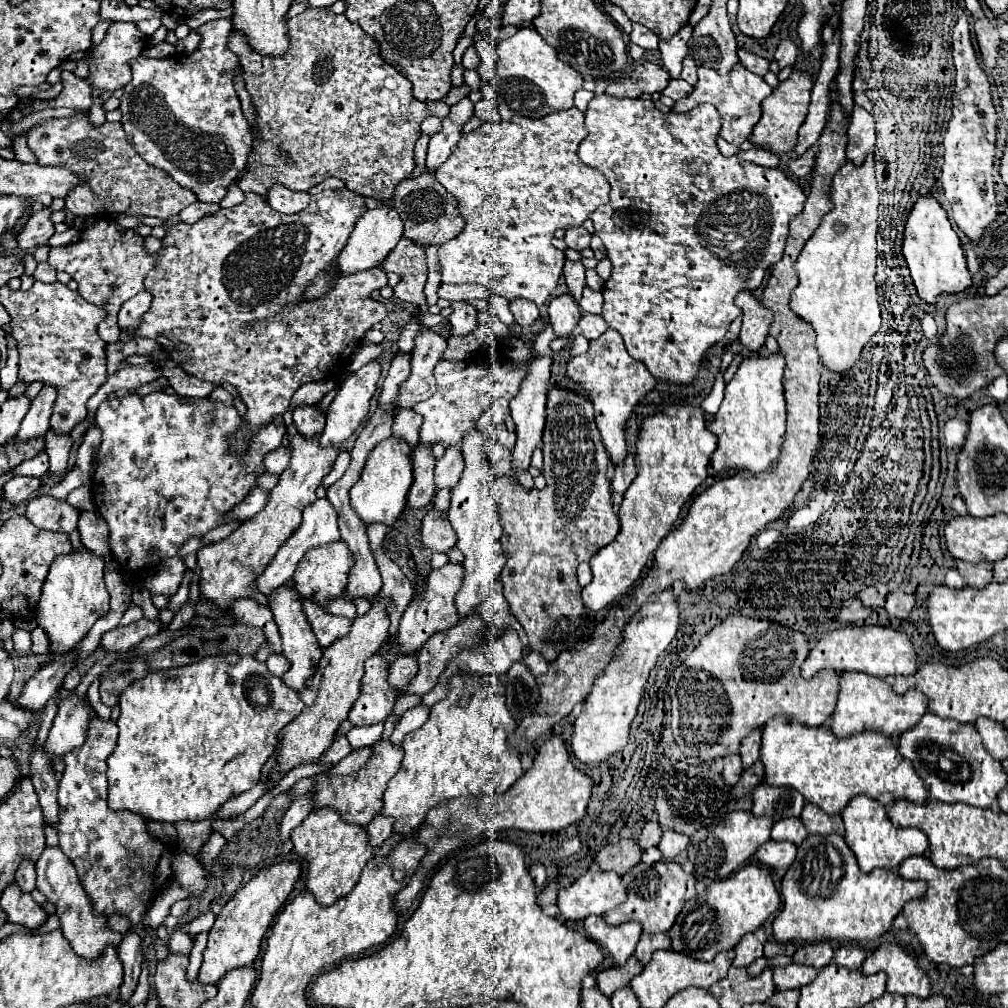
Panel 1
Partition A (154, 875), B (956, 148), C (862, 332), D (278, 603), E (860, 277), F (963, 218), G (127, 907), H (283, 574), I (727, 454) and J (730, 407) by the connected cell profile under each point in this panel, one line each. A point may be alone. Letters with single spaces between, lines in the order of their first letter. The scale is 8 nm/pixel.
A G
B F
C E
D
H
I J

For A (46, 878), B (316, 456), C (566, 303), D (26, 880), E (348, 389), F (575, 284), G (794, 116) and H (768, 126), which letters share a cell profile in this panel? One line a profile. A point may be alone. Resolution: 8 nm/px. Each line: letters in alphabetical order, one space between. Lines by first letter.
A
B
C
D
E
F
G H

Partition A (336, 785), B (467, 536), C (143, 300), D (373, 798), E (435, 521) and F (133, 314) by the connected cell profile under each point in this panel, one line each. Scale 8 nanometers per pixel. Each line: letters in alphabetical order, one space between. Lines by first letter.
A D
B
C F
E

